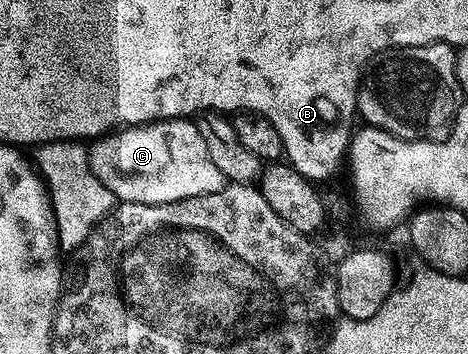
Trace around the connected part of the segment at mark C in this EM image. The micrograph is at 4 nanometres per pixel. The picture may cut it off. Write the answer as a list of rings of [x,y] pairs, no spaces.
[[[173,118],[146,126],[122,128],[89,146],[89,163],[117,202],[171,204],[191,196],[207,196],[226,189],[223,172],[211,161],[196,121]]]

